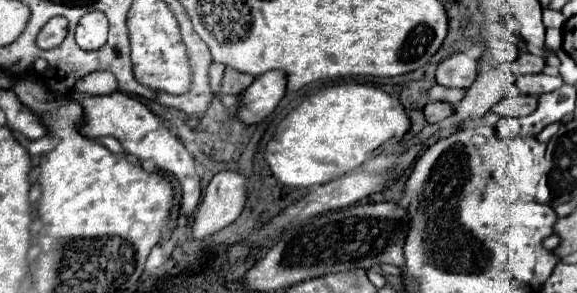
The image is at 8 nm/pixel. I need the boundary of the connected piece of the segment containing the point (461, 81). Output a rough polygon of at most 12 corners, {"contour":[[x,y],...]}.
{"contour":[[451,55],[437,67],[437,83],[469,89],[479,77],[479,61]]}

